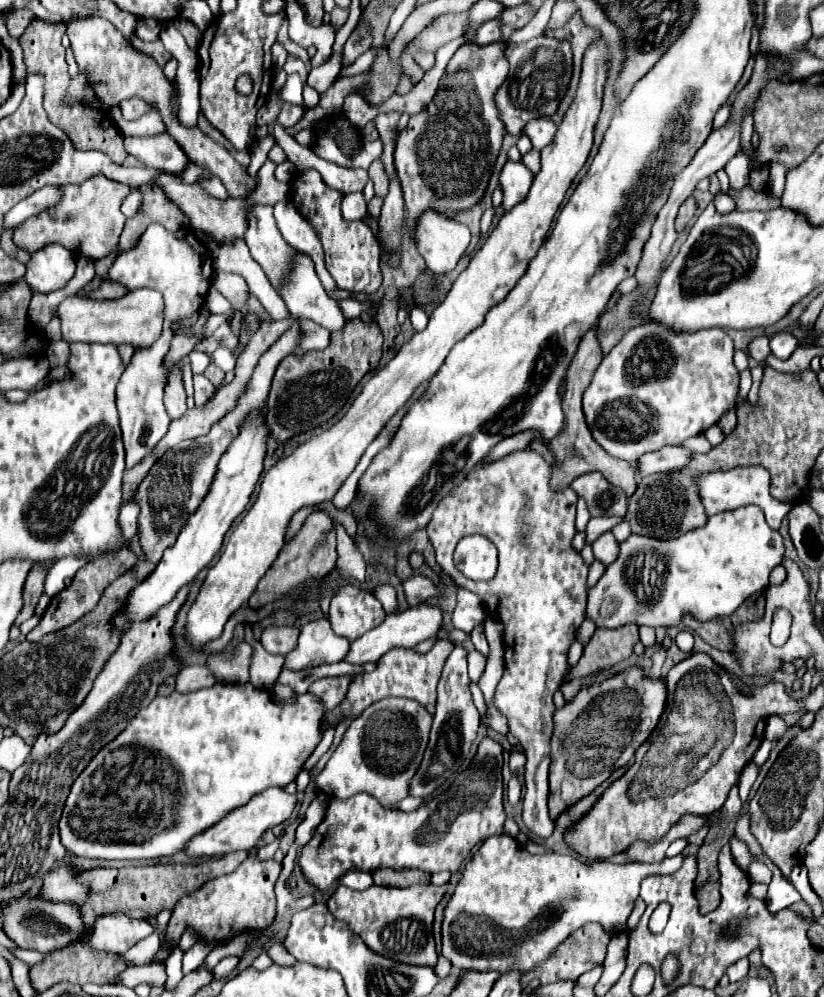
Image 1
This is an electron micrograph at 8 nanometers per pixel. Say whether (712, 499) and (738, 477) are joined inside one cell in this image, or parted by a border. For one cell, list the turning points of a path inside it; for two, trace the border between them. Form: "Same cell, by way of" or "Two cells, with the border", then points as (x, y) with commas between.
Same cell, by way of (721, 482)

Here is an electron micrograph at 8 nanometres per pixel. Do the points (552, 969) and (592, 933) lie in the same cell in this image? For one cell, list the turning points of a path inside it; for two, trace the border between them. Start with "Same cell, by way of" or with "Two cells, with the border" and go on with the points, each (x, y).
Same cell, by way of (553, 967)

